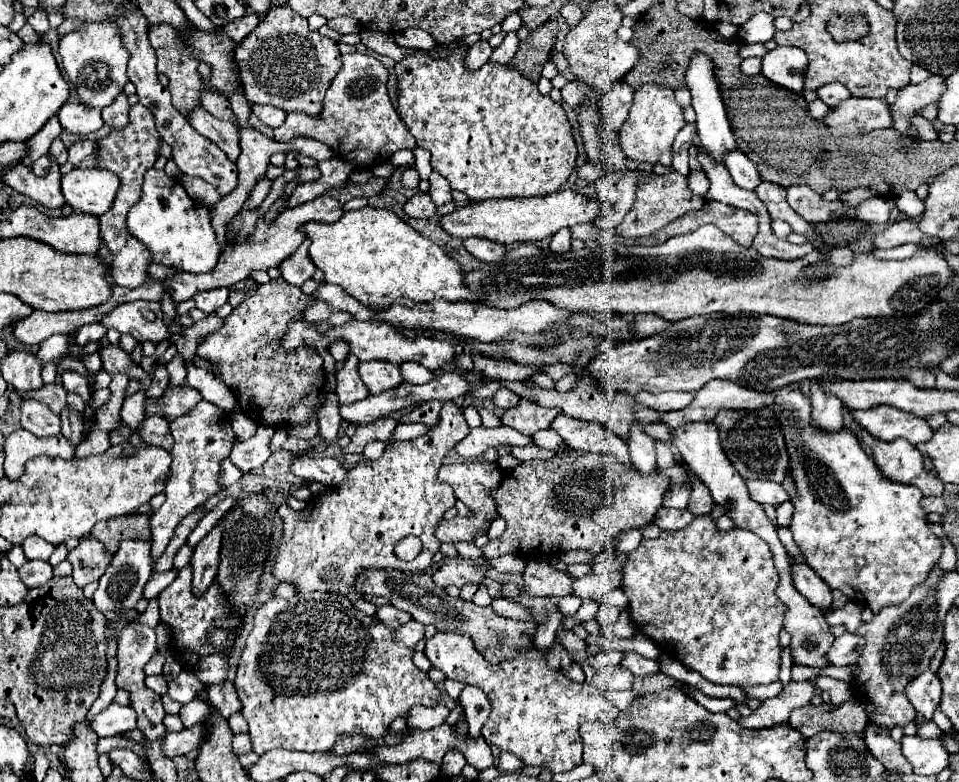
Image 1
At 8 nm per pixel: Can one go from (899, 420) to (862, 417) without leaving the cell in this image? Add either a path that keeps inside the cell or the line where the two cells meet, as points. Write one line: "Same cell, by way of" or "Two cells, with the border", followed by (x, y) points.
Same cell, by way of (894, 428)

